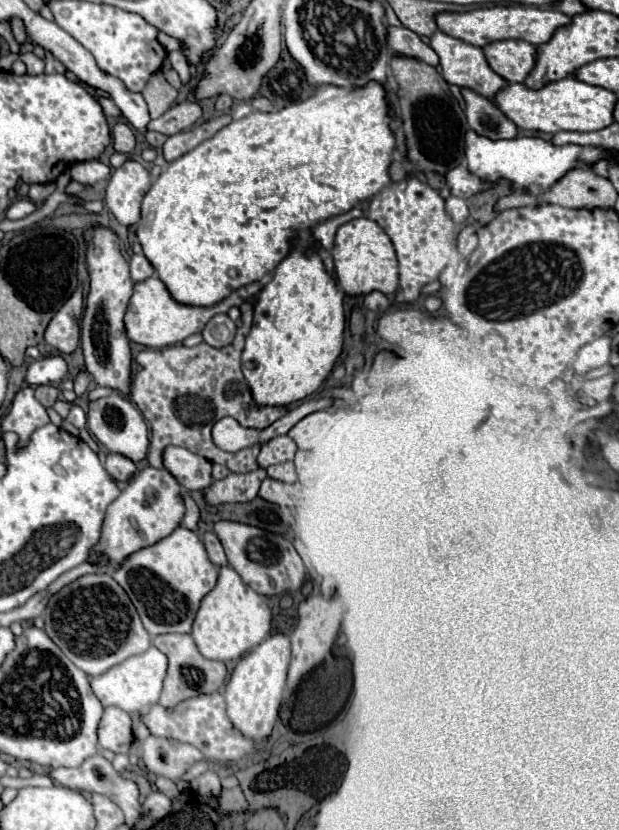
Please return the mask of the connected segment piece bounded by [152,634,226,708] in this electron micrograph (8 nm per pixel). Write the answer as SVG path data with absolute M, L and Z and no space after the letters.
M162 634L162 636L154 636L152 644L166 654L168 658L168 672L164 678L164 690L160 696L160 704L166 708L174 708L178 702L192 698L192 696L200 696L200 694L210 694L210 692L218 692L224 686L226 680L226 666L222 662L214 662L214 660L206 660L190 634Z

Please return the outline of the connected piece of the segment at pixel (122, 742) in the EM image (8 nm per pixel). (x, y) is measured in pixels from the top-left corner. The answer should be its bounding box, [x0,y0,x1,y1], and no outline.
[98,708,132,752]

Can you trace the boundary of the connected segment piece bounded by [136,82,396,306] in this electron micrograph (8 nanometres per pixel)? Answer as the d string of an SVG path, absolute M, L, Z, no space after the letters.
M368 82L362 88L346 90L338 86L318 86L316 94L310 96L304 102L294 102L288 108L282 108L278 112L252 112L242 120L234 120L222 130L218 130L212 138L198 144L188 154L180 156L168 168L158 176L158 180L152 184L152 188L146 192L142 200L142 218L136 226L136 238L144 250L144 256L154 266L158 278L166 284L166 290L178 304L190 304L190 306L214 306L222 302L232 290L242 288L246 284L258 282L264 274L272 272L290 252L294 238L300 230L310 230L318 222L324 222L332 216L338 216L342 212L348 212L350 208L358 206L362 200L372 198L378 194L388 182L388 166L392 162L392 152L396 148L396 138L390 130L390 114L388 114L388 102L384 98L386 90L378 82Z

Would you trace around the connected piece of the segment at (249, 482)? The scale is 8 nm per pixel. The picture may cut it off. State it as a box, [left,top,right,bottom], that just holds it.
[202,468,266,506]

